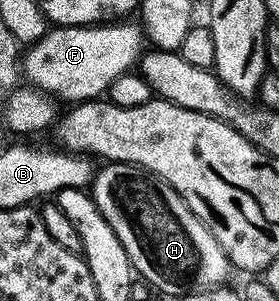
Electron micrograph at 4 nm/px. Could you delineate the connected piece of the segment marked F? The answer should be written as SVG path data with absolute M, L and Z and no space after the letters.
M137 25L54 26L24 54L24 78L66 104L98 100L109 91L116 76L127 73L144 50L144 35Z

